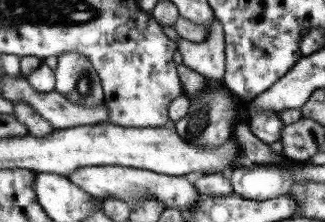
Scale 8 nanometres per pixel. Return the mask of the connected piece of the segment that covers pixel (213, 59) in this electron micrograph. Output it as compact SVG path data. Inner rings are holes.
M212 16L208 36L204 41L193 43L178 38L175 43L181 54L181 62L207 81L221 81L224 74L223 31L216 16Z

